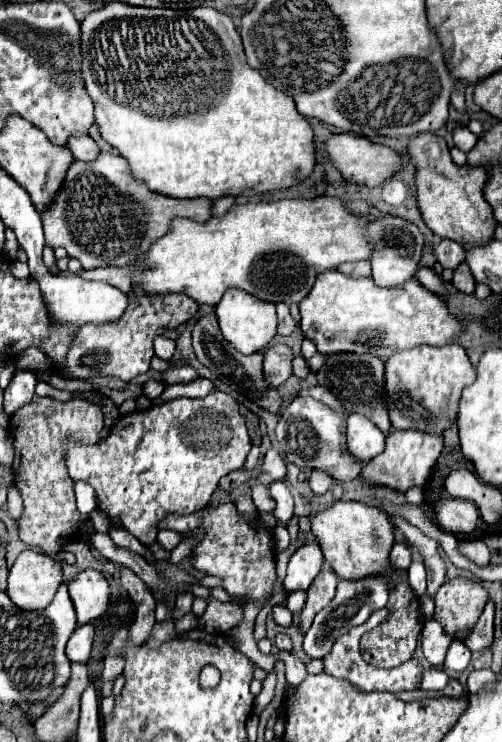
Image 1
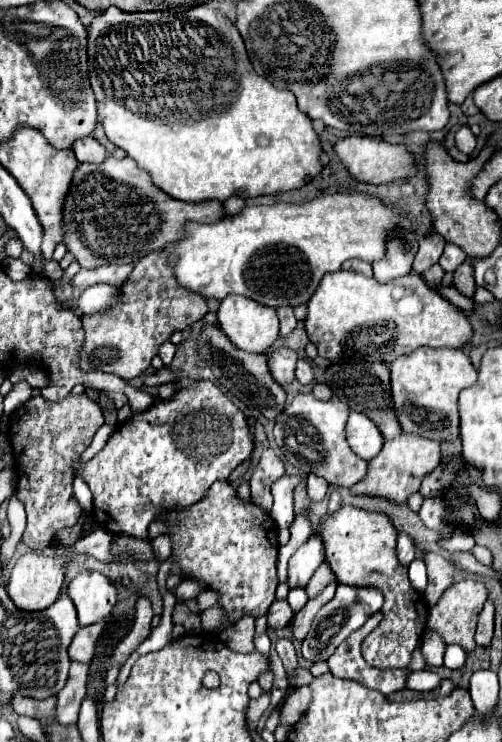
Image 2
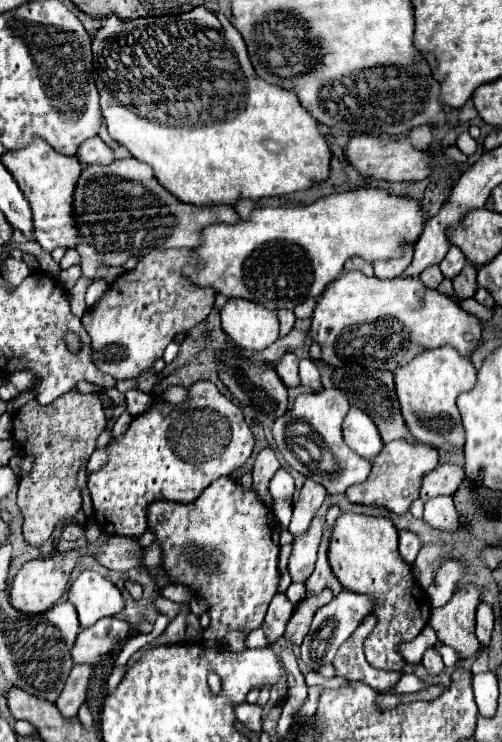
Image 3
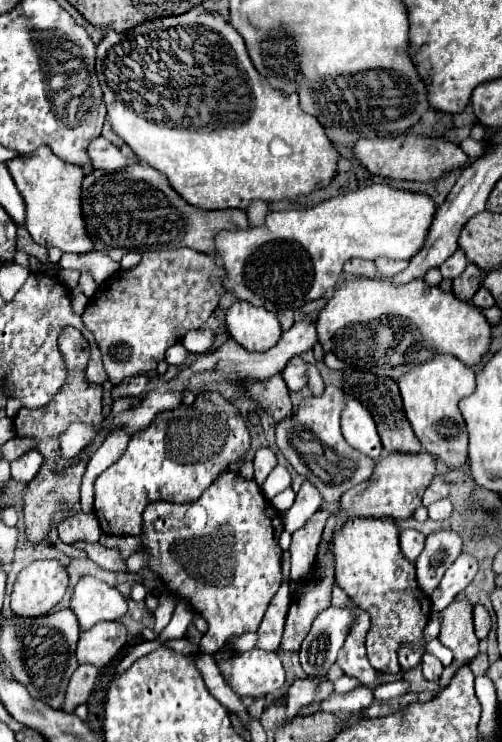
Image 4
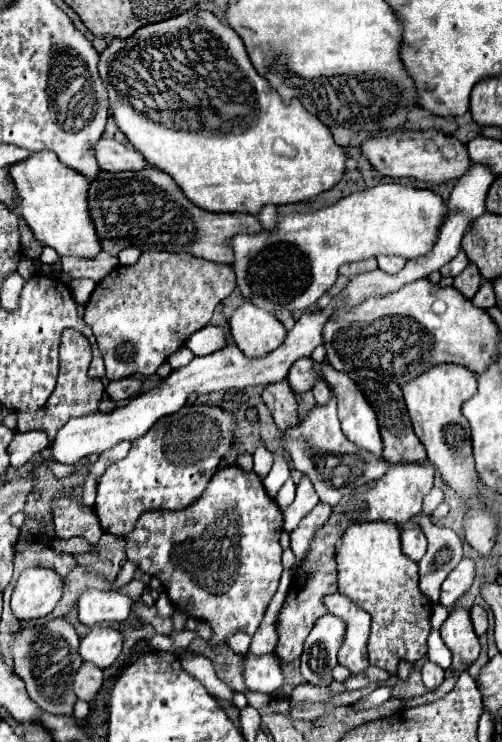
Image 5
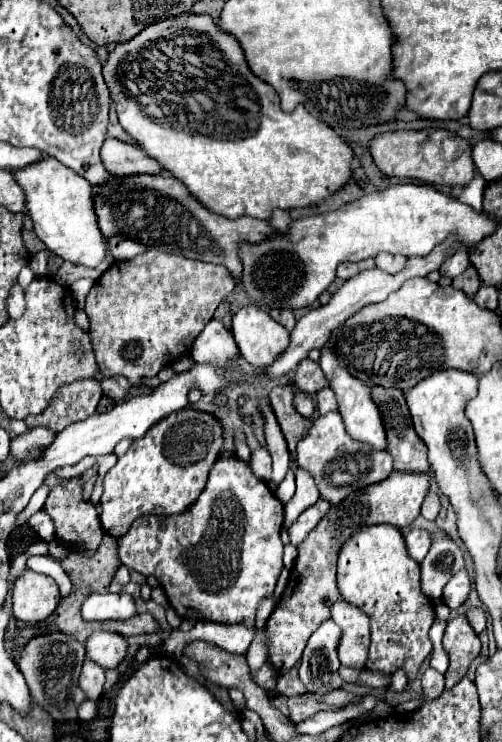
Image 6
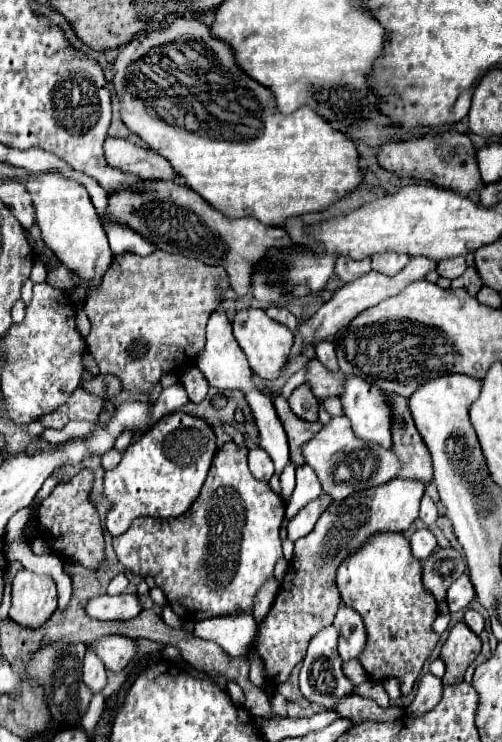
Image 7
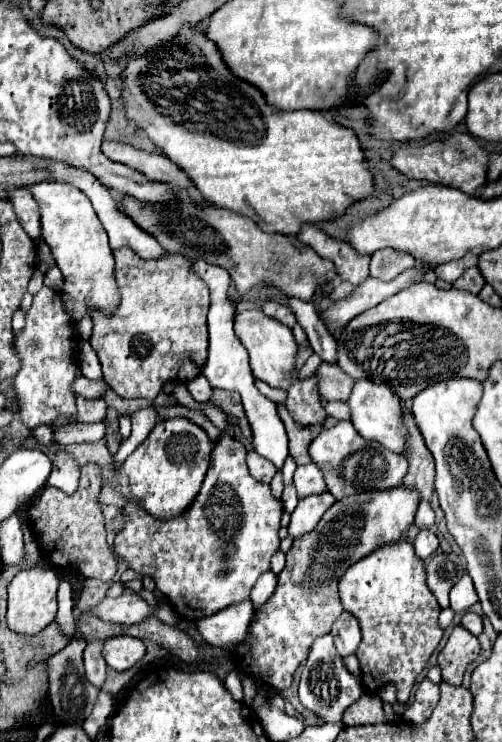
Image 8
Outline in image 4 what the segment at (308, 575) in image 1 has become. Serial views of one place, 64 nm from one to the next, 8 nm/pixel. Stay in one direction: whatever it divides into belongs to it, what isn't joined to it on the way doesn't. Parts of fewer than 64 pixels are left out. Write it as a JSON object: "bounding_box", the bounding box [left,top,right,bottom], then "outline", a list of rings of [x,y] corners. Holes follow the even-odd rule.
{"bounding_box":[290,510,330,582],"outline":[[[320,510],[316,512],[316,516],[312,516],[312,520],[308,520],[308,524],[304,528],[300,528],[300,532],[292,534],[292,544],[290,544],[290,562],[292,562],[292,580],[300,582],[304,580],[316,562],[316,550],[320,544],[320,536],[326,524],[326,518],[330,516],[330,512]]]}

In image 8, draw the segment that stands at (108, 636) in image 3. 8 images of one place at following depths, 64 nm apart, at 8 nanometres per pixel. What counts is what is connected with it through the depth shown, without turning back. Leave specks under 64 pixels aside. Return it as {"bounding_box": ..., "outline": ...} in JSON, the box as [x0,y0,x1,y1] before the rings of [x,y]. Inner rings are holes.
{"bounding_box":[102,636,144,672],"outline":[[[114,636],[104,640],[102,656],[116,672],[132,668],[144,656],[144,644],[132,636]]]}

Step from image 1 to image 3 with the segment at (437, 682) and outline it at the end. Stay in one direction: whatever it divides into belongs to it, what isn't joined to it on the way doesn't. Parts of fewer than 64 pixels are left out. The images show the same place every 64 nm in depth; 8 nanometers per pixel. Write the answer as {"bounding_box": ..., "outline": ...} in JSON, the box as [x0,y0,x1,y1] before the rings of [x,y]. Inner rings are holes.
{"bounding_box":[392,672,428,694],"outline":[[[410,672],[410,674],[404,674],[400,678],[400,682],[396,684],[396,688],[392,692],[402,694],[402,692],[418,692],[418,690],[424,690],[424,688],[428,688],[428,684],[424,680],[420,680],[414,672]]]}

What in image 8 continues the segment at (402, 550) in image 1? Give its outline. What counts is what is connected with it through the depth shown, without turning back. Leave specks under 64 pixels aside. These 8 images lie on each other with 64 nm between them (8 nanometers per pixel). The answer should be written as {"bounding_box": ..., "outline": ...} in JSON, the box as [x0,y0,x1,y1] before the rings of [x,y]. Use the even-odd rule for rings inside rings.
{"bounding_box":[412,528,438,560],"outline":[[[424,528],[424,530],[418,532],[418,536],[414,538],[412,544],[414,544],[416,556],[422,558],[422,560],[426,560],[430,554],[436,552],[436,548],[438,548],[438,538],[436,538],[436,534],[434,534],[432,530]]]}

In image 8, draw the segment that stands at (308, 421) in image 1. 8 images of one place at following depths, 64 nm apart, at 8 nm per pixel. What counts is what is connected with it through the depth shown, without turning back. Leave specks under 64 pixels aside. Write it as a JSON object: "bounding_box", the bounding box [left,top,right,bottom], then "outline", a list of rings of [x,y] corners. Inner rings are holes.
{"bounding_box":[308,420,408,498],"outline":[[[338,420],[334,428],[322,430],[312,444],[308,446],[308,454],[312,462],[320,468],[326,480],[326,490],[336,498],[344,498],[356,492],[368,490],[384,490],[398,486],[408,470],[408,462],[402,454],[386,450],[382,444],[364,440],[352,426],[350,420]]]}

